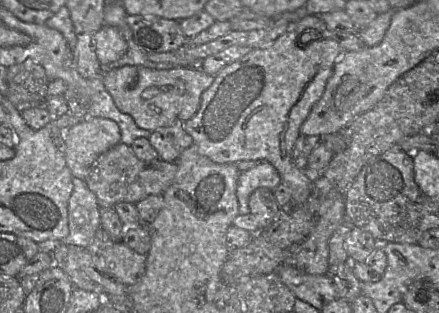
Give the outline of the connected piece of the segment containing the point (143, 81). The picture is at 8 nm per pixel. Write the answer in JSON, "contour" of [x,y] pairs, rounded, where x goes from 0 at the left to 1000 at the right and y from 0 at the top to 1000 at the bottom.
{"contour":[[[280,211],[235,227],[228,243],[239,284],[267,345],[296,367],[308,393],[337,419],[417,393],[453,348],[460,297],[483,268],[485,246],[453,217],[339,220]]]}

